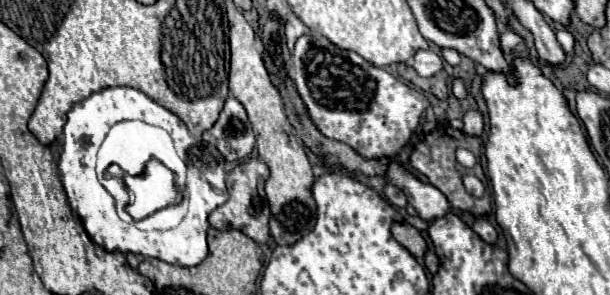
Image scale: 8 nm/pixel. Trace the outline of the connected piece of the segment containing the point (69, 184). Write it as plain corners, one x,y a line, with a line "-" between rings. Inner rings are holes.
108,87
108,89
102,89
98,93
92,93
88,99
84,101
78,101
70,111
68,111
68,119
66,119
66,125
64,125
63,134
64,142
62,155
60,155
58,161
58,171
62,185
64,185
64,191
68,195
68,203
72,207
73,214
81,222
86,233
90,235
90,239
100,245
102,249
106,251
120,251
120,253
140,253
144,257
156,257
160,261
166,261
166,263
172,263
172,265
184,265
184,267
194,267
198,263
202,263
202,259
208,255
207,244
207,231
210,227
208,222
208,215
220,207
226,199
228,199
228,191
226,191
226,185
224,185
224,157
212,149
214,147
208,147
206,145
206,165
202,167
196,167
198,163
194,163
194,167
190,165
188,169
188,181
186,181
186,199
182,199
181,203
168,206
156,213
146,217
140,221
135,221
125,210
126,205
122,203
116,203
116,199
100,185
98,177
96,177
96,153
102,145
102,141
106,139
108,131
112,125
120,123
120,121
144,121
148,125
156,125
156,127
162,127
166,129
168,133
176,133
178,131
178,141
180,141
180,149
188,149
190,147
190,137
188,137
188,129
184,127
184,123
172,113
168,111
166,107
158,105
156,101
148,99
142,91
138,89
132,89
132,87

